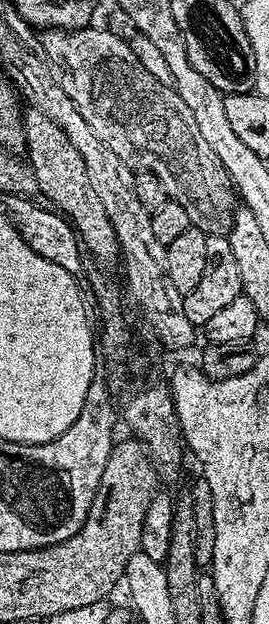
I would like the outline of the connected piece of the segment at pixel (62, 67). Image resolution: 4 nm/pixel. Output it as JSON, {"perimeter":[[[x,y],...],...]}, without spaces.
{"perimeter":[[[86,27],[84,29],[71,29],[71,30],[63,30],[63,29],[46,29],[44,32],[40,34],[41,42],[43,43],[43,51],[47,55],[47,59],[49,60],[50,65],[55,67],[55,76],[57,78],[57,85],[61,88],[64,93],[68,93],[70,99],[75,103],[75,107],[79,107],[79,111],[83,115],[83,119],[87,119],[87,123],[91,127],[91,131],[95,131],[95,135],[99,135],[99,139],[101,142],[109,148],[110,154],[115,158],[118,157],[118,162],[121,165],[130,165],[134,171],[144,171],[146,173],[153,173],[155,175],[155,179],[159,179],[159,183],[163,183],[163,187],[165,188],[165,196],[170,201],[174,201],[175,203],[179,203],[179,207],[183,207],[183,211],[187,211],[187,219],[189,220],[190,226],[194,229],[203,230],[210,237],[224,237],[228,235],[231,231],[231,227],[233,226],[233,215],[235,212],[235,204],[233,205],[233,201],[235,202],[235,190],[233,187],[233,180],[227,175],[227,171],[223,167],[223,163],[219,163],[219,155],[215,155],[215,151],[211,151],[211,147],[207,147],[207,139],[203,139],[203,135],[199,135],[199,126],[195,123],[195,115],[191,115],[190,109],[187,107],[187,103],[183,103],[183,99],[179,94],[177,94],[176,89],[173,88],[172,84],[160,81],[159,78],[156,77],[155,74],[149,73],[149,69],[144,65],[143,62],[140,61],[139,58],[133,54],[133,49],[128,45],[127,42],[124,41],[121,37],[116,37],[115,34],[112,33],[109,29],[93,29],[94,27]]]}

